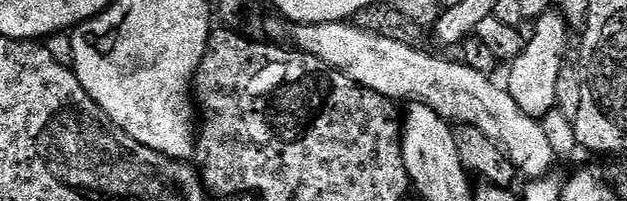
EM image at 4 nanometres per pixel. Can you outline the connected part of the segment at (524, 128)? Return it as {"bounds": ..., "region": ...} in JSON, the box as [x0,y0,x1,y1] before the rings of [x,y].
{"bounds":[267,19,557,178],"region":[[[286,19],[271,20],[267,24],[267,32],[272,41],[283,42],[288,36],[292,40],[298,51],[308,55],[316,56],[325,66],[345,74],[353,82],[357,82],[362,88],[373,90],[377,94],[386,96],[389,100],[396,102],[420,102],[429,106],[433,111],[442,116],[448,122],[458,122],[459,124],[471,124],[481,134],[485,134],[493,142],[497,142],[499,147],[507,153],[507,157],[515,163],[516,169],[523,172],[527,178],[543,178],[554,166],[557,160],[557,153],[553,146],[549,146],[549,138],[545,138],[545,130],[538,119],[530,117],[517,106],[513,98],[507,92],[502,83],[494,84],[492,77],[485,73],[469,67],[458,59],[446,60],[443,56],[434,56],[431,52],[422,52],[419,48],[414,48],[407,40],[394,40],[388,36],[381,36],[377,32],[366,32],[355,27],[351,22],[340,22],[337,24],[297,24],[288,23]]]}

